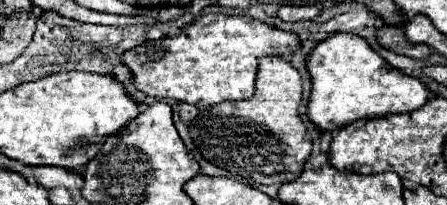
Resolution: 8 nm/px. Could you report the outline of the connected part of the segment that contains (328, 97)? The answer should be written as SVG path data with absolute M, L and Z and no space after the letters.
M335 33L321 41L307 59L313 89L307 105L307 117L321 131L335 131L359 119L383 117L389 113L409 113L425 105L431 91L417 77L393 69L365 39L351 33Z

